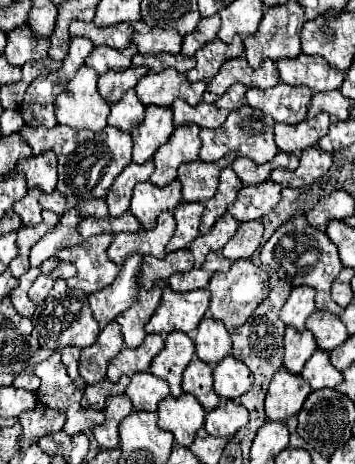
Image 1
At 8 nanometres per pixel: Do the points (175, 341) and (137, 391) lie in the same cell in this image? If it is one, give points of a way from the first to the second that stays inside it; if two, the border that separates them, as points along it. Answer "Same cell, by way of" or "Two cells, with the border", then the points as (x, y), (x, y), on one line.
Two cells, with the border (149, 371), (152, 374), (154, 374), (154, 376), (158, 376), (158, 378), (166, 380), (171, 395)

